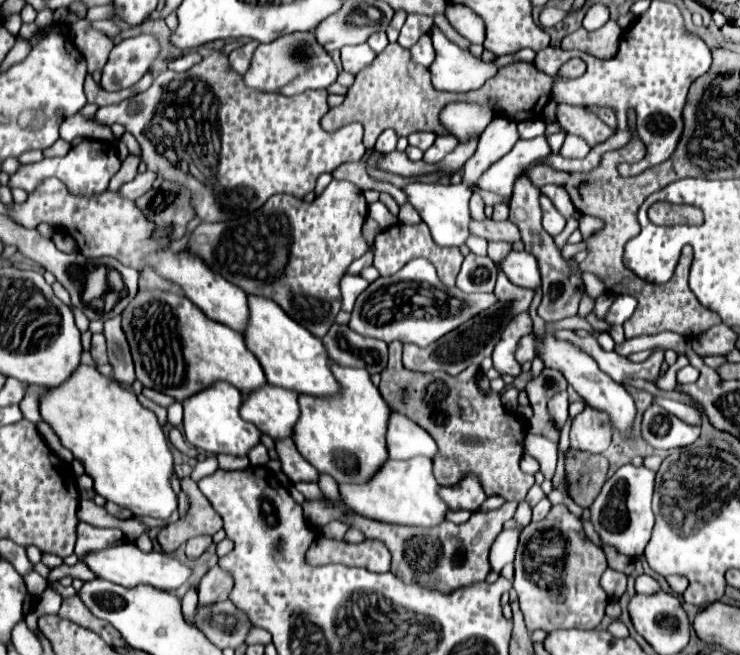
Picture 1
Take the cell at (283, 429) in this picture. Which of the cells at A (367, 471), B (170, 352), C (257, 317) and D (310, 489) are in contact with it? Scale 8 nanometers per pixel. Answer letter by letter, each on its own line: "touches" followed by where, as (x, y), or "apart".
A: touches (299, 415)
B: touches (257, 389)
C: touches (283, 388)
D: apart

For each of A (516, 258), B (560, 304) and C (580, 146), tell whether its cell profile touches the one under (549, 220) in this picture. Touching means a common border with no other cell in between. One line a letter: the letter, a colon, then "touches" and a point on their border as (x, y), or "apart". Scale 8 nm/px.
A: apart
B: touches (541, 218)
C: apart

